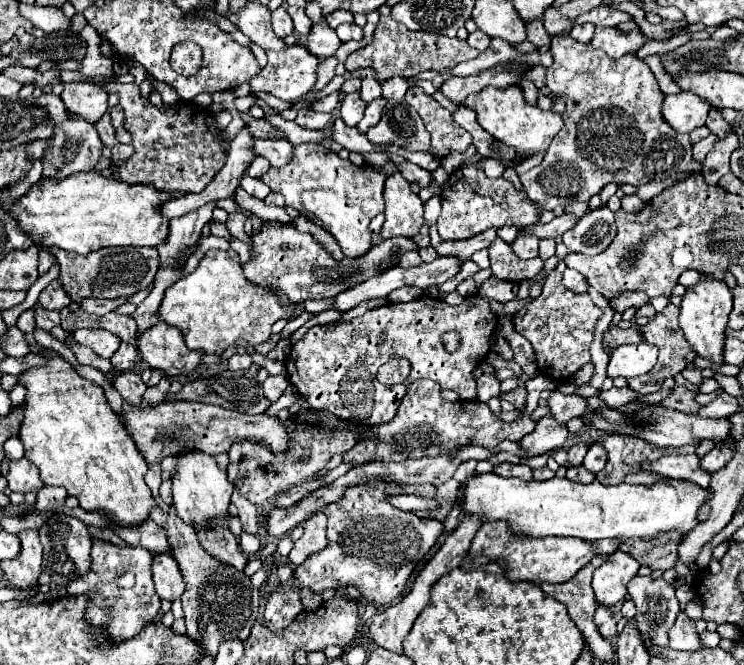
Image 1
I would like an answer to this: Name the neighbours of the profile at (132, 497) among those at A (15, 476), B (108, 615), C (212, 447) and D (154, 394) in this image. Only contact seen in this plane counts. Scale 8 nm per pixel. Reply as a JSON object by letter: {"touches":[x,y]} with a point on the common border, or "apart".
{"A":{"touches":[37,468]},"B":"apart","C":{"touches":[138,450]},"D":"apart"}

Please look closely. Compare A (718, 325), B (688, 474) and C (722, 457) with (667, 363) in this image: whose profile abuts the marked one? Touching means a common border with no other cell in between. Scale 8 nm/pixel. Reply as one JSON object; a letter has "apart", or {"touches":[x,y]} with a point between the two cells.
{"A":{"touches":[683,333]},"B":"apart","C":"apart"}

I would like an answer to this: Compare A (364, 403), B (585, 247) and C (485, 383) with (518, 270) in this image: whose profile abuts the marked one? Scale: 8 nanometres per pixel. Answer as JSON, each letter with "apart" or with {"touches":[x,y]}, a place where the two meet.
{"A":{"touches":[504,280]},"B":"apart","C":"apart"}

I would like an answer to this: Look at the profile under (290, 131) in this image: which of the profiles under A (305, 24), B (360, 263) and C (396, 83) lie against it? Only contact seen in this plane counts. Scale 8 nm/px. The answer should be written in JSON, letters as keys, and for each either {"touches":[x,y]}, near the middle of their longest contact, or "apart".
{"A":"apart","B":"apart","C":"apart"}

